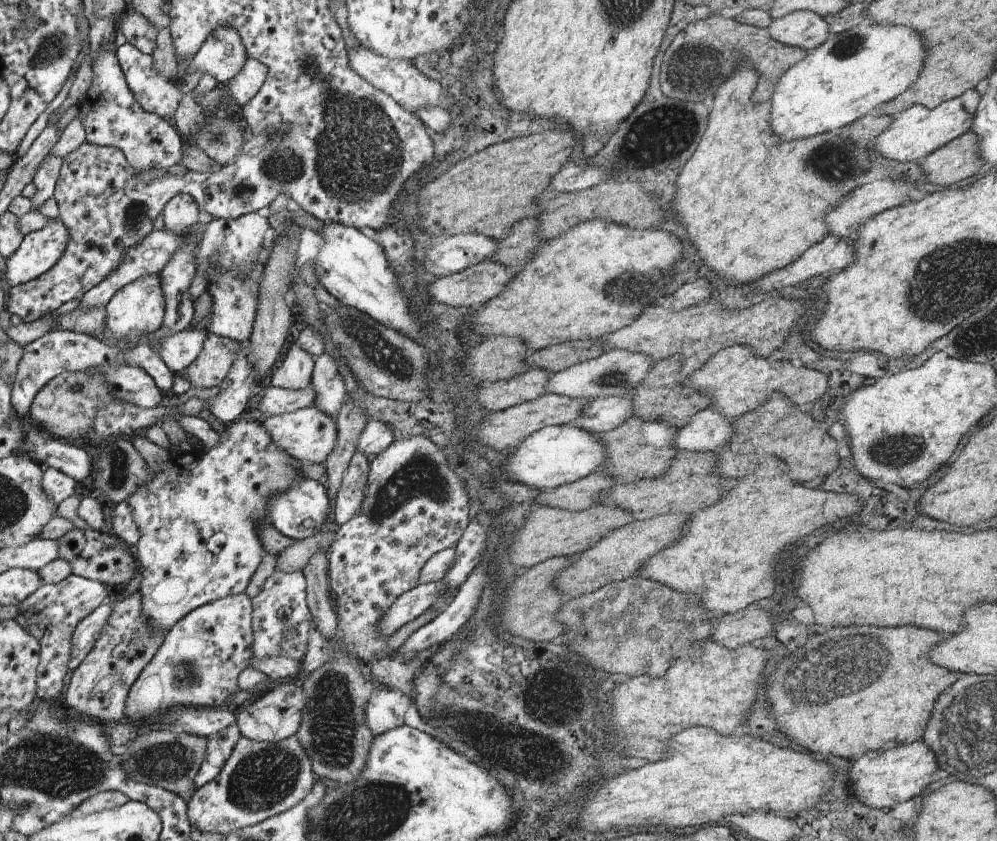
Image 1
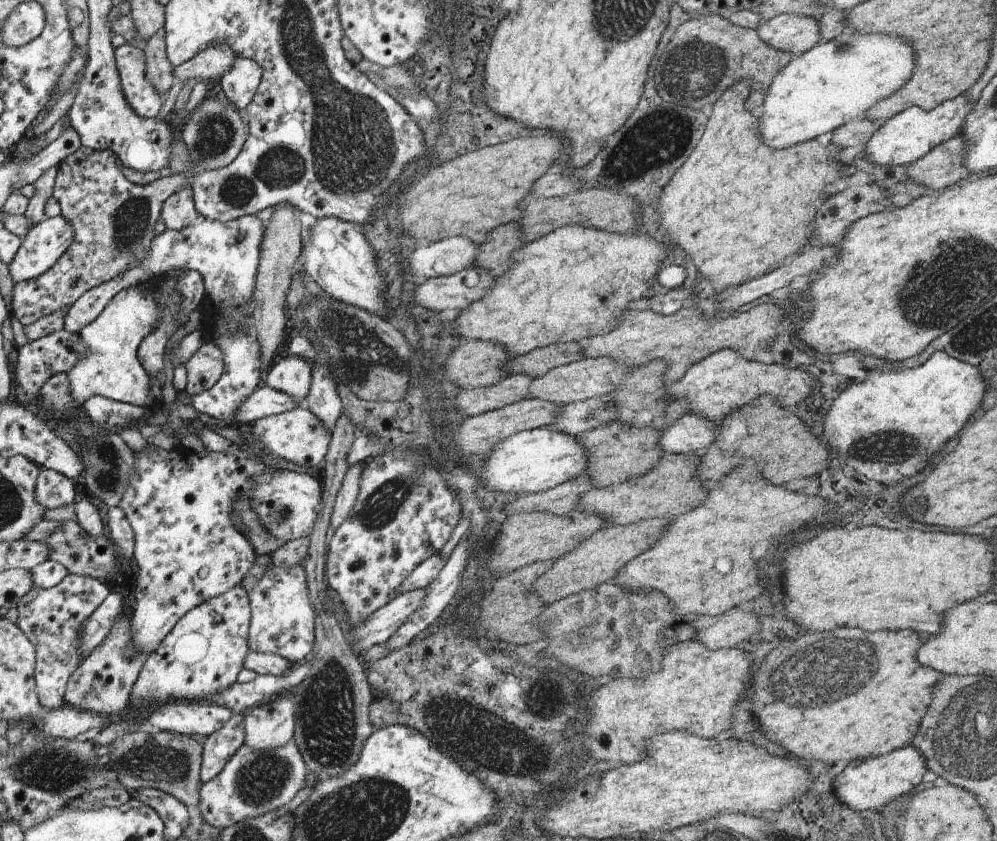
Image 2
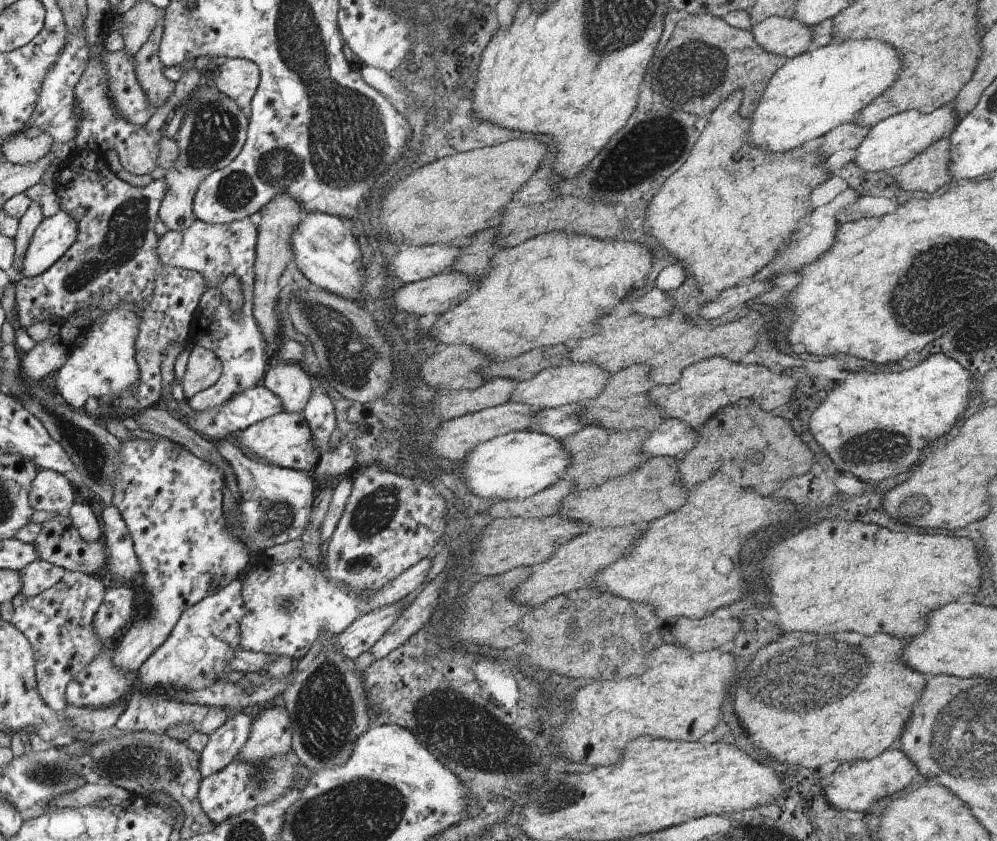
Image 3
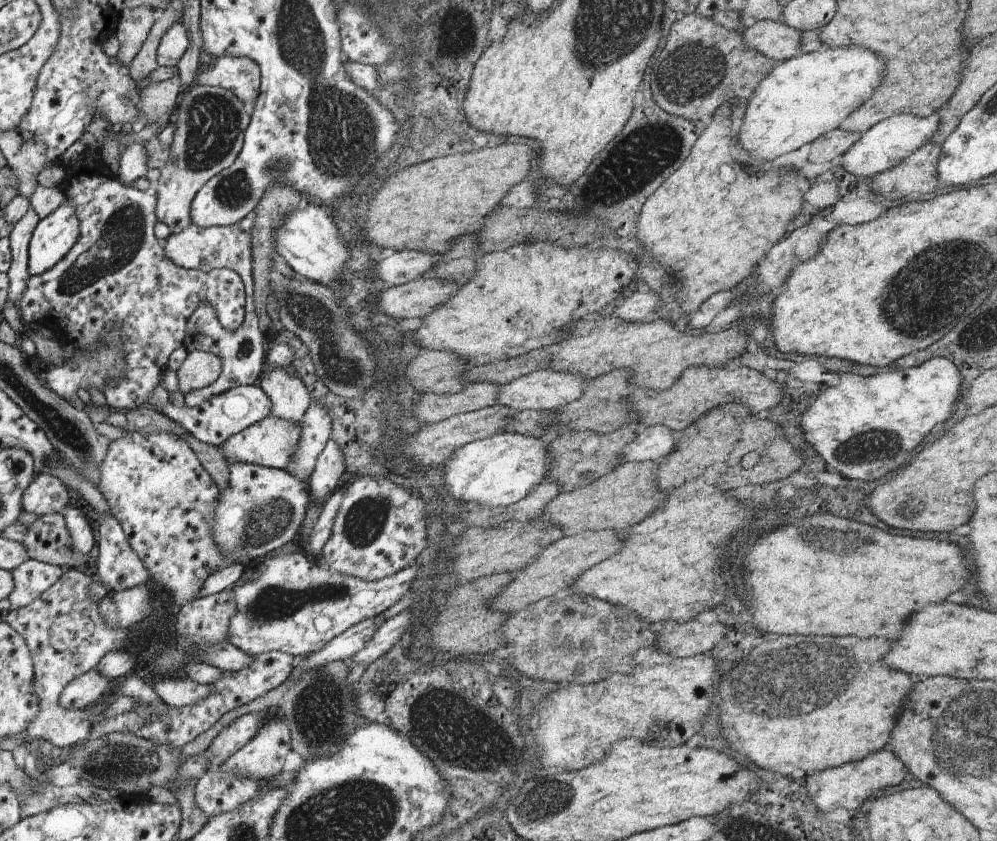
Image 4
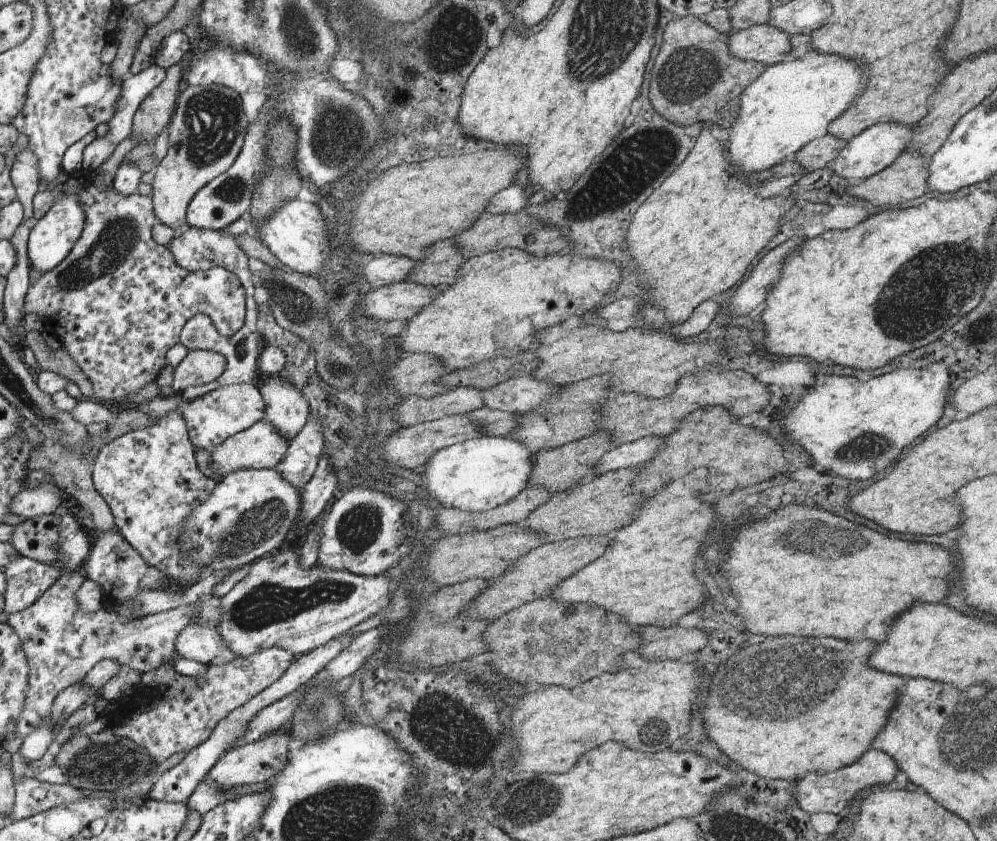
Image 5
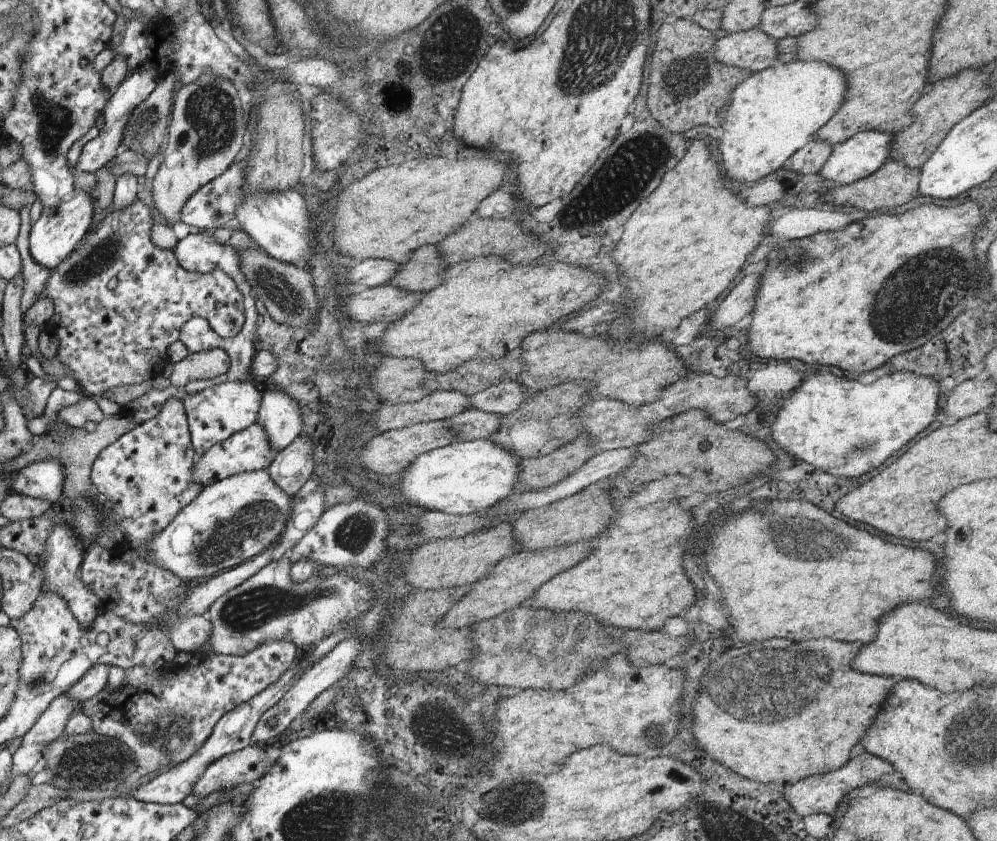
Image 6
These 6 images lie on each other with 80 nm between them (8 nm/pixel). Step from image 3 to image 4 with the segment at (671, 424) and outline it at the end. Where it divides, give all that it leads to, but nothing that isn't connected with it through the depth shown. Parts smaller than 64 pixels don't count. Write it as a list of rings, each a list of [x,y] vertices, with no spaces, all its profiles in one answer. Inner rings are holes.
[[[664,425],[644,428],[638,432],[636,440],[625,447],[620,458],[625,462],[660,462],[676,448],[677,438],[674,433],[678,434]]]

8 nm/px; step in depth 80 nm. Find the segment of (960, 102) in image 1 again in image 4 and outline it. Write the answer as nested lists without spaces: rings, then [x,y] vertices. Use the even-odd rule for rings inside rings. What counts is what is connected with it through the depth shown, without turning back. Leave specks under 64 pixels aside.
[[[934,112],[929,117],[919,117],[908,113],[891,116],[871,126],[844,154],[842,166],[852,176],[879,175],[885,170],[900,164],[908,155],[926,142],[930,142],[939,129],[939,114]]]

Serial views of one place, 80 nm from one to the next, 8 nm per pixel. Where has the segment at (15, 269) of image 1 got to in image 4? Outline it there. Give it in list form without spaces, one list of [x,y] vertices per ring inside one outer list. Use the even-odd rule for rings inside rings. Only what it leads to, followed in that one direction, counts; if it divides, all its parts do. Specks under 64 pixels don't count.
[[[62,203],[36,225],[29,242],[28,268],[31,276],[41,275],[77,244],[81,221],[72,204]]]

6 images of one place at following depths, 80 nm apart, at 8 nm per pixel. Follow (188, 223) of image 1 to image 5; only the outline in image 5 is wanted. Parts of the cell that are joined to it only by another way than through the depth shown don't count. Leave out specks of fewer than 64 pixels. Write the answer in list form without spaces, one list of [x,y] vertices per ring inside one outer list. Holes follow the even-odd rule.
[[[185,84],[168,126],[169,147],[166,156],[156,166],[151,186],[153,209],[156,211],[158,222],[164,223],[174,231],[188,224],[188,208],[197,193],[219,174],[225,173],[240,156],[249,123],[242,107],[242,96],[237,91],[222,85]]]

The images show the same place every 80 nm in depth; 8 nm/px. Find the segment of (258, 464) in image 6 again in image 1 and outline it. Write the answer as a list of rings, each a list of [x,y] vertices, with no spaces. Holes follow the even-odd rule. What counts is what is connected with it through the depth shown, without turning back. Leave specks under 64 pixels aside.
[[[306,407],[293,413],[272,415],[262,423],[271,434],[273,441],[290,453],[295,460],[306,464],[322,463],[333,452],[338,442],[338,426],[334,417],[318,407]]]

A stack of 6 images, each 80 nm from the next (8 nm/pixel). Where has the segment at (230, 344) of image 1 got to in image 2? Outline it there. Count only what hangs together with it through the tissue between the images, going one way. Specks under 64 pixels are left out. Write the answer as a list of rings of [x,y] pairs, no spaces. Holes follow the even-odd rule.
[[[206,341],[185,365],[187,370],[186,392],[197,395],[212,388],[224,372],[224,355],[221,346]]]

